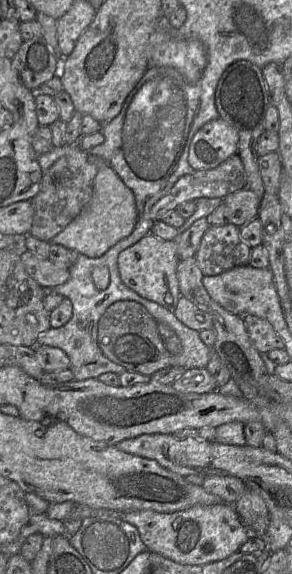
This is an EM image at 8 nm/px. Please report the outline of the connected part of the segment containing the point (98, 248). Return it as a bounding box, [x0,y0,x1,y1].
[50,163,138,258]

